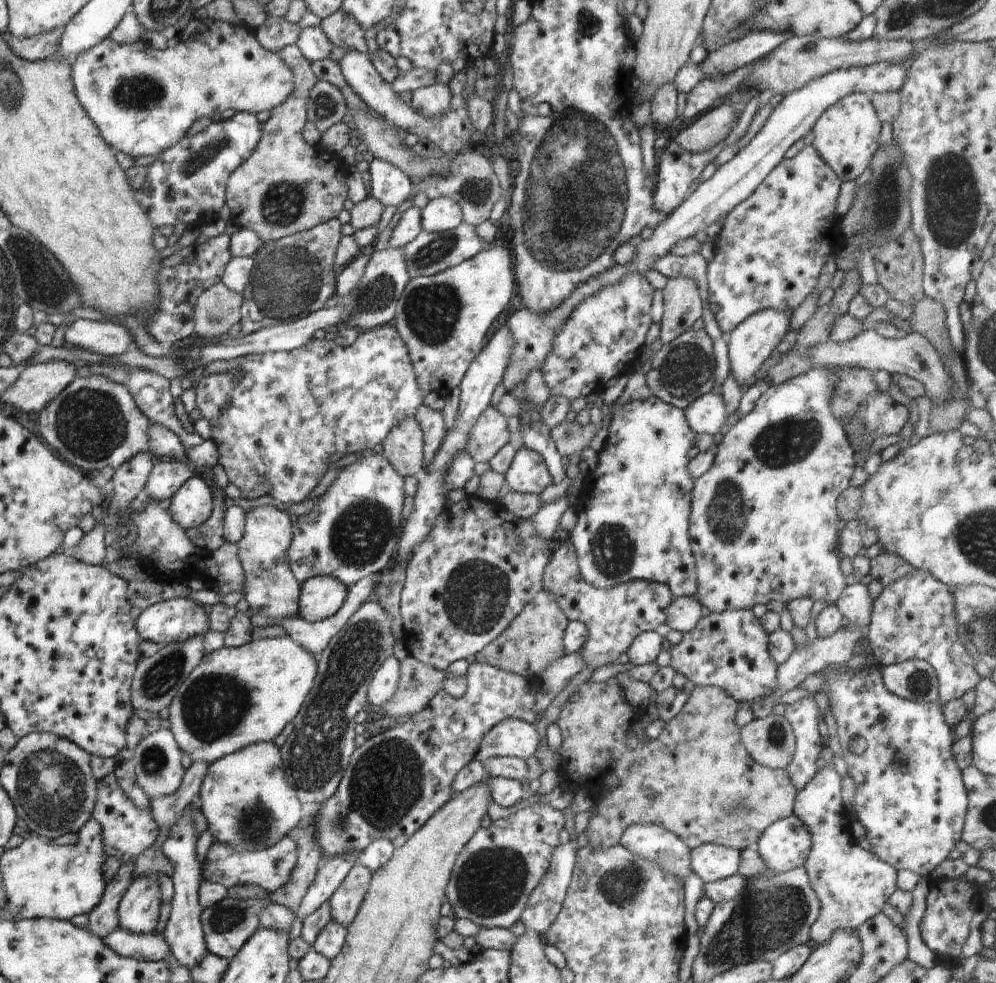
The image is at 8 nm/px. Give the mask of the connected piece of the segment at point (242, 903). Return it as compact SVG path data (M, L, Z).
M226 896L226 898L217 902L214 906L203 909L200 915L200 922L204 933L207 952L231 961L242 948L242 945L254 934L254 931L261 928L258 920L259 912L270 901L270 899L258 900L258 898L246 898L246 900L244 900L242 898L230 898Z

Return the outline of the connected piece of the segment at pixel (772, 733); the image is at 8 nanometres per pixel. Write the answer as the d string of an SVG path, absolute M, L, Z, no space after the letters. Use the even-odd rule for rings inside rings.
M782 715L752 719L741 728L741 741L758 763L773 769L785 769L795 751L795 734Z

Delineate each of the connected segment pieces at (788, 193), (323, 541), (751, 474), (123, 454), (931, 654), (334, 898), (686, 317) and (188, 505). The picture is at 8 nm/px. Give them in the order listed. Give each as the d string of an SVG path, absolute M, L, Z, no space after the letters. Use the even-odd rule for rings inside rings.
M805 146L796 156L789 159L782 159L782 162L764 178L764 180L756 187L756 190L744 200L736 205L727 215L720 233L716 235L714 259L707 264L707 304L714 313L715 319L721 328L721 331L727 335L731 333L736 326L743 320L746 320L751 314L758 313L766 309L785 311L789 315L810 296L812 290L817 285L823 264L826 261L826 232L830 226L834 226L837 214L835 206L839 190L841 189L840 177L822 160L817 150L812 146Z
M378 449L360 451L359 457L345 466L332 485L319 496L308 514L302 514L292 524L291 543L287 548L289 568L295 579L303 583L315 576L331 576L351 586L361 578L381 573L390 566L401 536L404 477L392 468Z
M812 368L808 373L795 376L778 386L768 385L767 388L763 388L752 411L740 418L736 424L725 428L723 439L718 445L718 451L709 469L693 480L688 534L697 574L696 594L705 613L753 609L756 604L766 605L768 602L780 602L786 605L791 600L804 597L810 597L813 601L826 600L828 604L835 604L841 590L844 590L846 576L840 571L839 530L836 528L836 520L839 516L835 504L842 491L849 487L848 482L856 467L856 458L855 450L842 426L846 419L846 396L837 391L836 385L839 381L840 378L835 374L835 370Z
M106 375L77 376L38 413L38 426L48 446L89 474L96 475L106 466L116 470L134 454L150 452L151 419L144 416L127 387Z
M914 570L883 587L872 605L866 641L880 667L908 659L929 662L937 674L940 704L960 699L965 692L974 690L980 680L974 671L974 659L957 638L957 618L950 587L929 572Z
M355 864L345 881L334 891L327 903L331 906L331 920L345 929L352 924L372 878L372 872L365 866Z
M689 276L669 278L663 288L664 312L660 321L660 340L664 343L672 342L679 334L692 328L692 324L703 313L703 302L699 295L697 280Z
M199 474L192 475L171 498L169 513L184 530L196 528L210 518L213 509L211 488Z

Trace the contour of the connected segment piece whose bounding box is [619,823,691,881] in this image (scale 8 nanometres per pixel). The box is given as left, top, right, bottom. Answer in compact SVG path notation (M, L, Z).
M640 824L629 826L619 839L619 844L633 855L642 857L649 861L656 861L657 865L667 874L677 876L685 881L686 876L691 872L691 866L686 855L691 851L684 842L672 831L655 824Z

